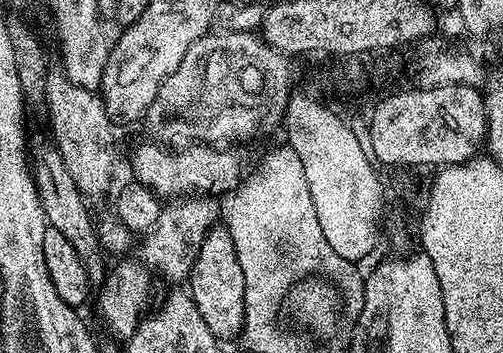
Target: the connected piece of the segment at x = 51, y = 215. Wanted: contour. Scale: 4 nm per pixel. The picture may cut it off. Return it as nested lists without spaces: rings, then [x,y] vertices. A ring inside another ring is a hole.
[[[47,135],[44,136],[31,137],[30,163],[38,198],[42,202],[42,210],[48,219],[48,226],[60,231],[61,234],[66,234],[70,246],[74,246],[74,250],[82,258],[92,284],[103,285],[106,280],[106,271],[104,272],[106,253],[100,245],[97,221],[95,219],[92,221],[92,216],[88,213],[89,201],[78,190],[70,170],[66,170],[66,162],[62,160],[62,154],[57,150],[55,143]]]

